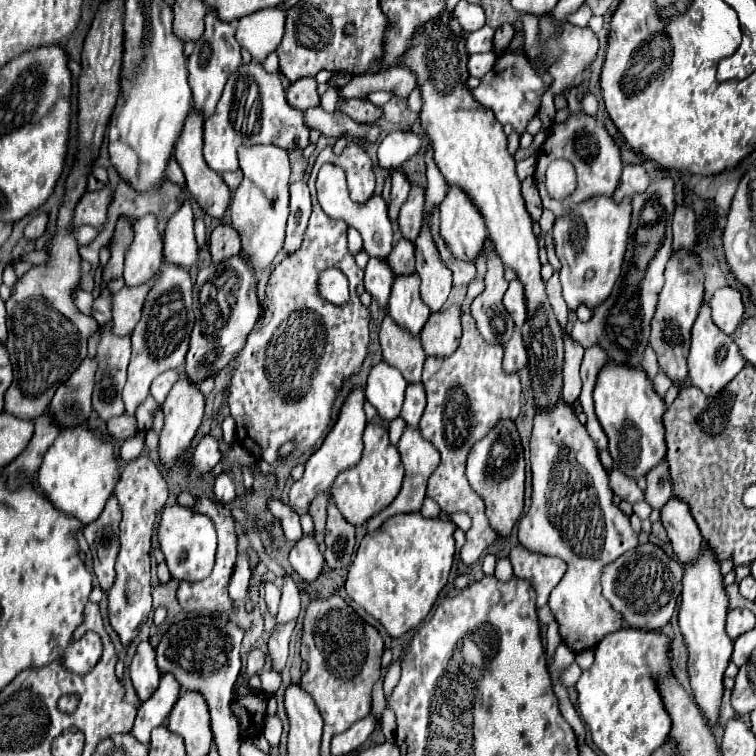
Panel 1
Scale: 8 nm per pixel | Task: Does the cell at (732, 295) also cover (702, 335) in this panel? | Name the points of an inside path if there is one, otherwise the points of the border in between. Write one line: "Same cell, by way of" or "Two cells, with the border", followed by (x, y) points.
Two cells, with the border (708, 302), (708, 306), (711, 307), (712, 318), (715, 322), (715, 325), (719, 327), (719, 329), (723, 331), (723, 333), (733, 336)

